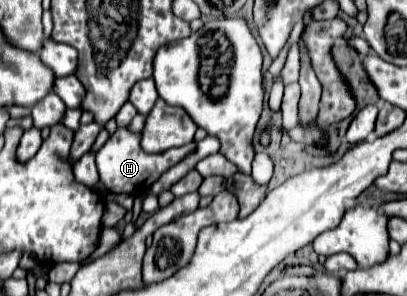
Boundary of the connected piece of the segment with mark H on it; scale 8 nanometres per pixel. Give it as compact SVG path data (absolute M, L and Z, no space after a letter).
M117 127L117 131L107 139L107 143L97 151L97 169L101 175L101 183L109 193L129 193L137 197L147 193L151 185L159 179L159 175L183 161L193 151L195 143L189 143L177 149L167 149L163 153L151 155L141 149L141 133L133 133L129 127Z

